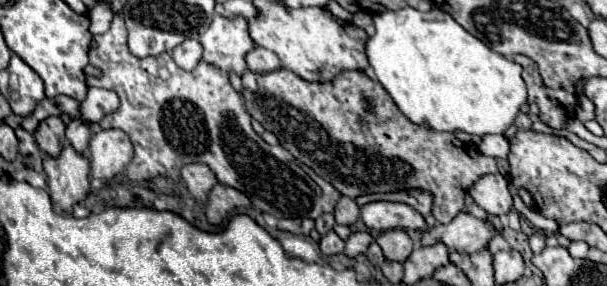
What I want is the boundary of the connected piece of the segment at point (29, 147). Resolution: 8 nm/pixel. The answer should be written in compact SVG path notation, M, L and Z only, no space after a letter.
M16 126L16 136L18 136L18 142L20 142L20 154L22 156L38 156L40 150L36 146L36 140L30 132L26 132L22 126Z

